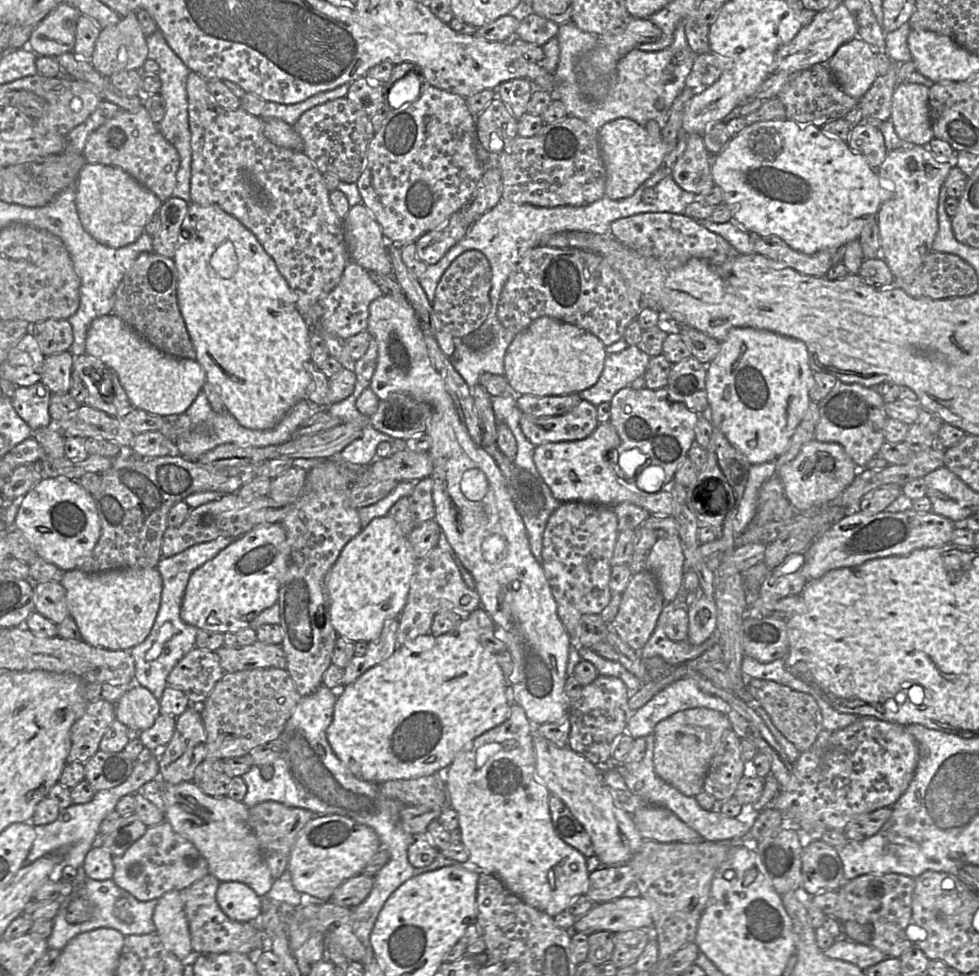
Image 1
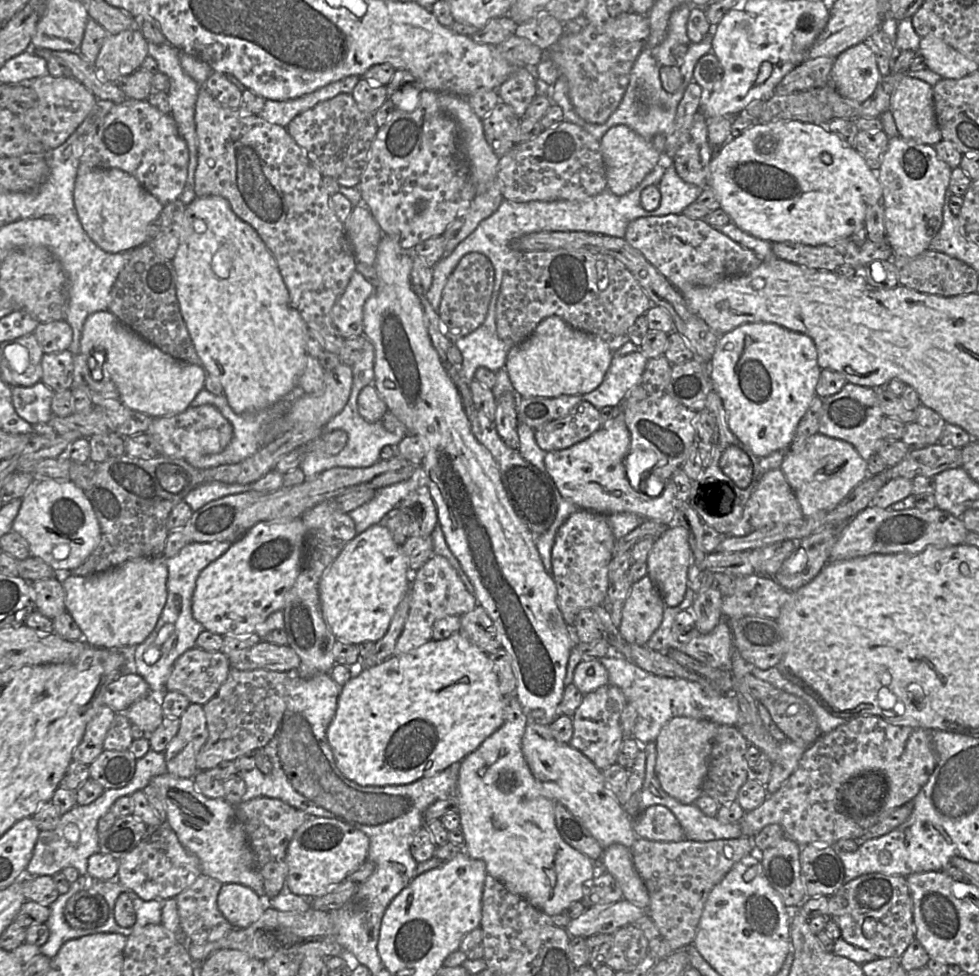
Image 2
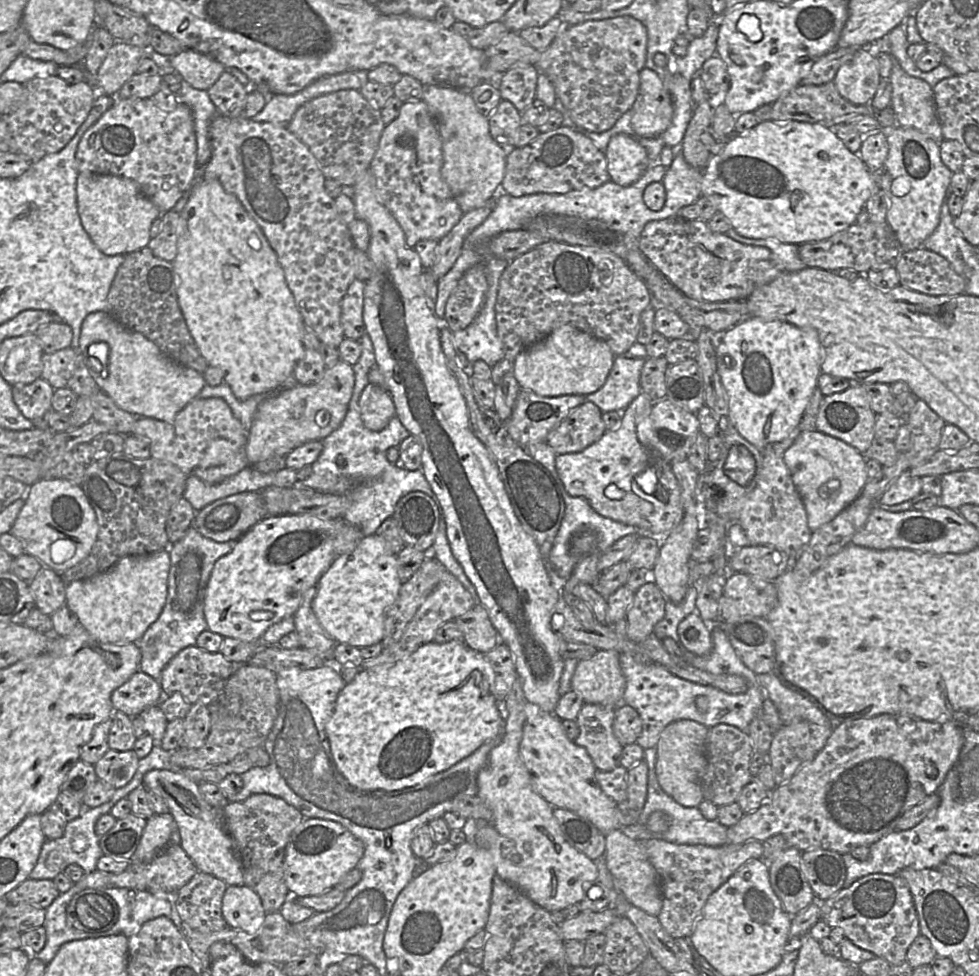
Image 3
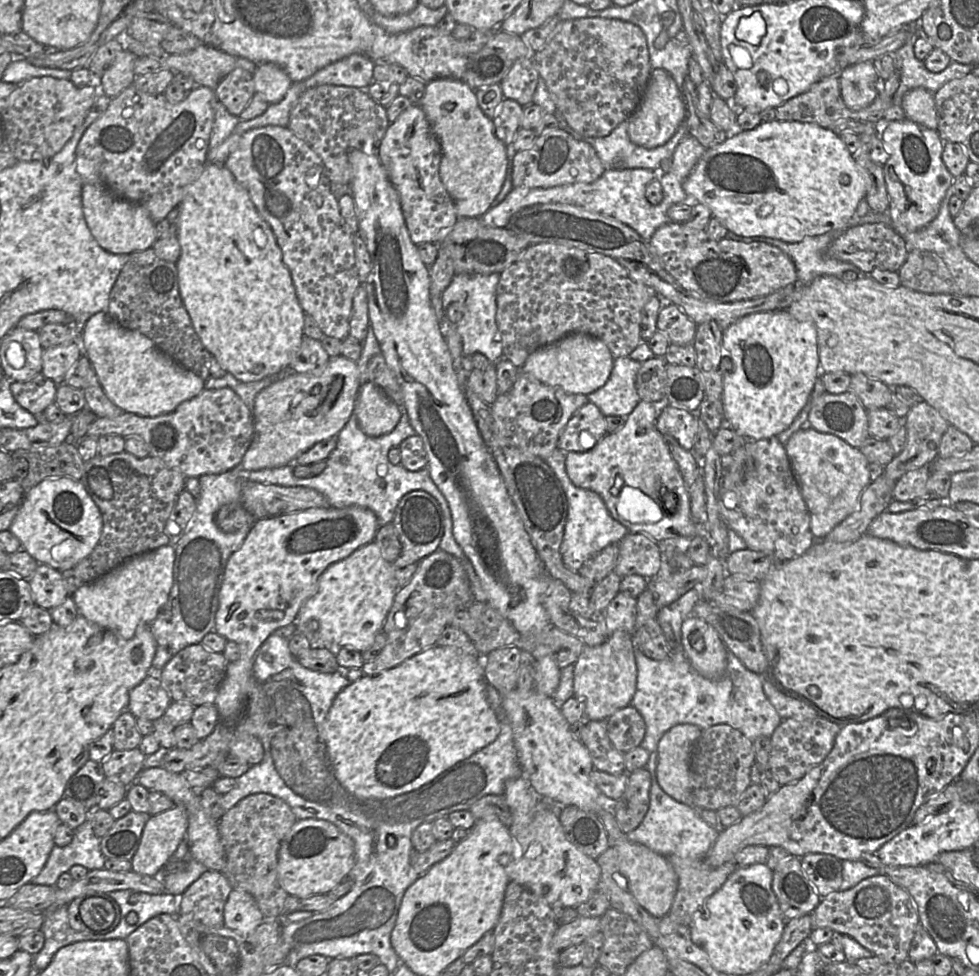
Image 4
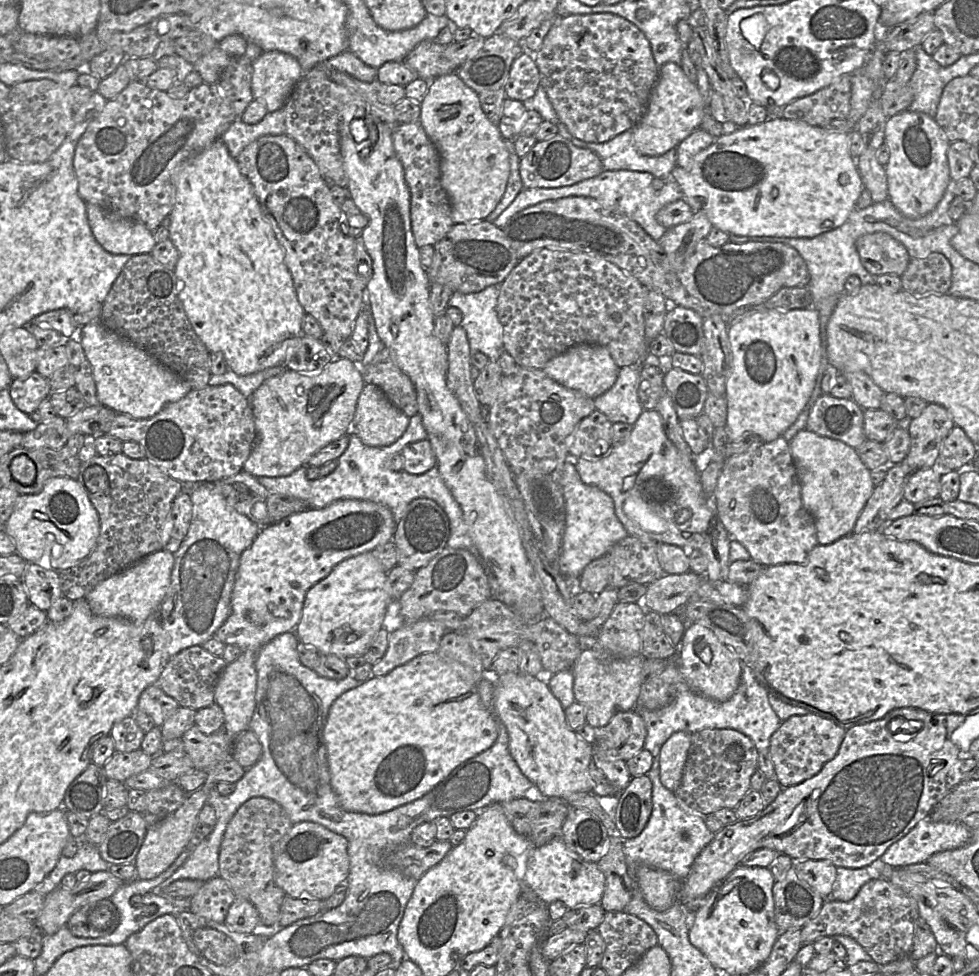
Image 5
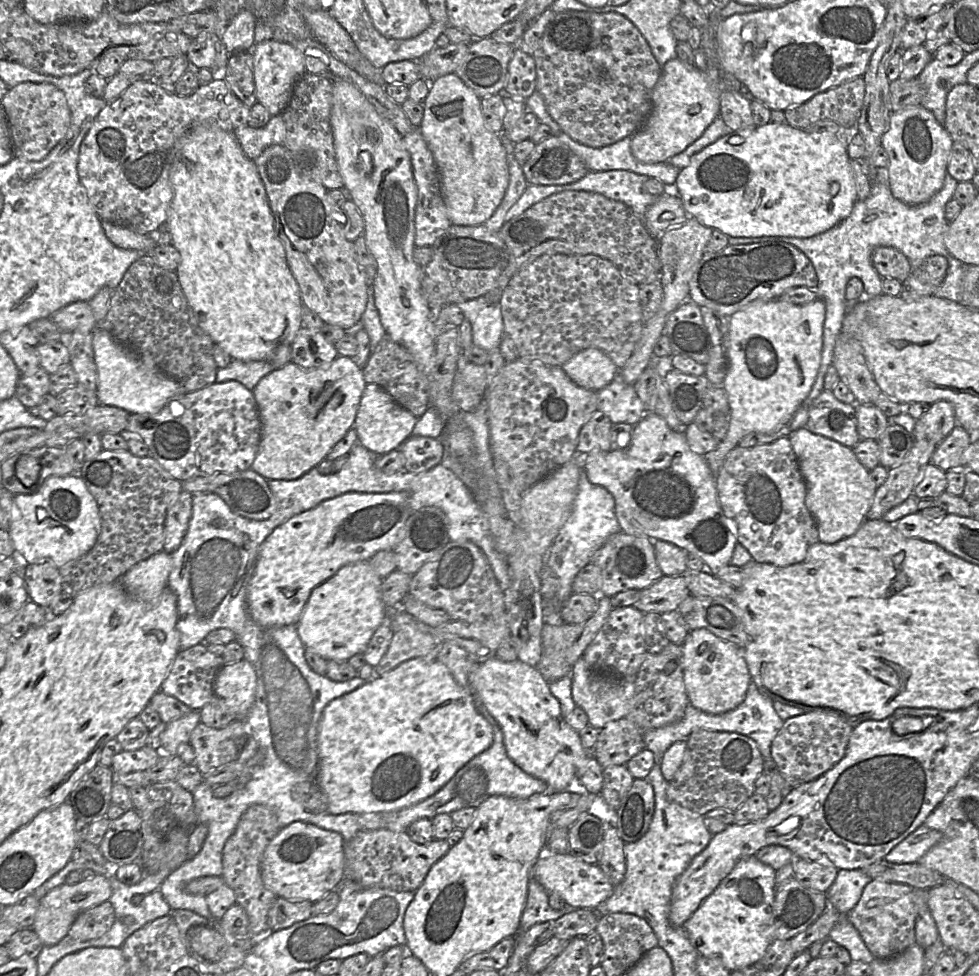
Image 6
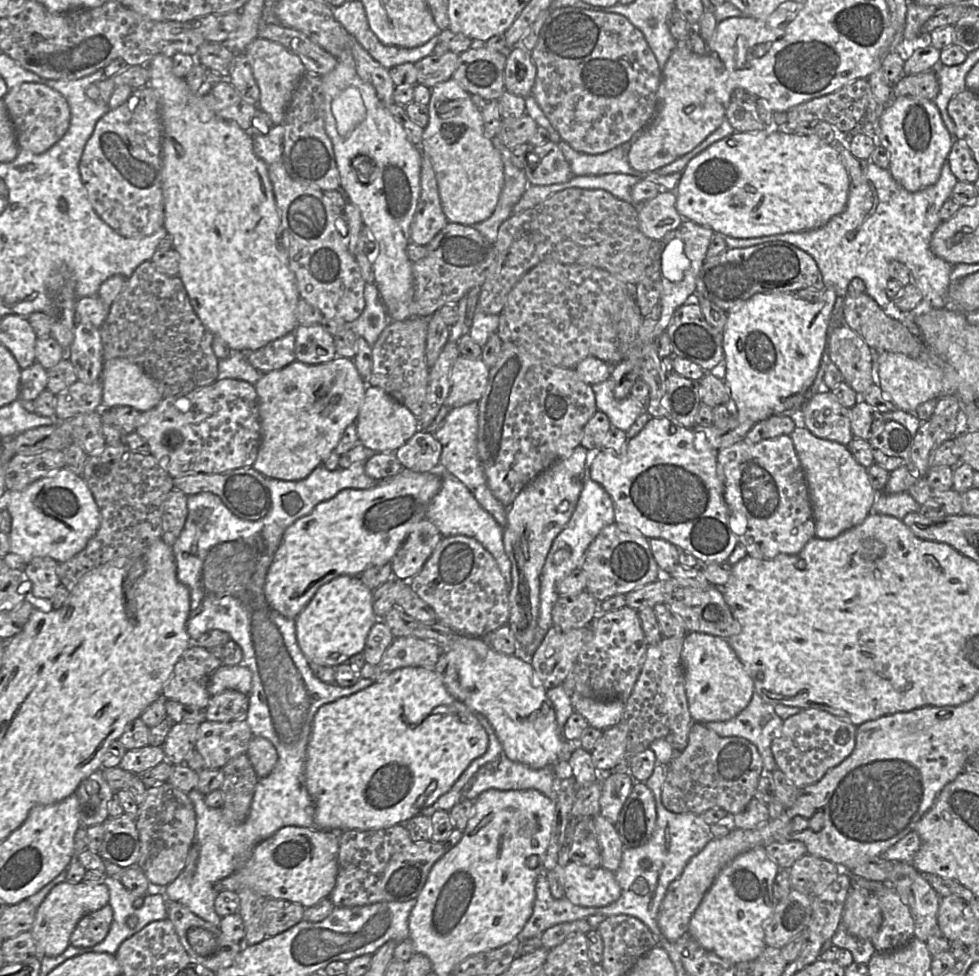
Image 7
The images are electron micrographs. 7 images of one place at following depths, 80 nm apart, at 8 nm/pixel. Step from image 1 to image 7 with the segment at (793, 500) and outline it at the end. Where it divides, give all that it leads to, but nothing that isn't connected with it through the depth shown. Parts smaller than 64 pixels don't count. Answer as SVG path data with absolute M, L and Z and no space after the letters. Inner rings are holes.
M798 424L790 435L804 471L815 519L815 535L833 539L862 523L873 512L877 491L867 473L849 449L836 441L818 438L804 425Z

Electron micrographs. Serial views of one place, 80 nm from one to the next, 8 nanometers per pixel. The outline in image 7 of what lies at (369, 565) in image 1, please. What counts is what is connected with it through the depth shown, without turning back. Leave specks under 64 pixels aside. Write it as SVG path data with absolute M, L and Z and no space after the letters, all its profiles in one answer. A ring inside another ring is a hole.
M341 575L322 585L295 618L297 642L308 662L336 667L363 652L368 633L378 620L372 602L373 591L362 583L359 576Z

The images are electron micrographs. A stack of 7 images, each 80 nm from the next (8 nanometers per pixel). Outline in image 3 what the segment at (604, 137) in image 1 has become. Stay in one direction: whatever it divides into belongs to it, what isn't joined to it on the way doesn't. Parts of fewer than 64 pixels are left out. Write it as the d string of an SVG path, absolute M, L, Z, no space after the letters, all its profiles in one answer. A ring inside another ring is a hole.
M623 133L610 139L604 155L610 180L623 187L636 182L651 165L646 149Z

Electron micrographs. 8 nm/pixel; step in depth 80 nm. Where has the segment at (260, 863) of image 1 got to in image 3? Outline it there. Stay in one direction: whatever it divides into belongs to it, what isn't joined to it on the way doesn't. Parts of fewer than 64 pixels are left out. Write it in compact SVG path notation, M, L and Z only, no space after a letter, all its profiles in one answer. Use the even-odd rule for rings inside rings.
M179 770L148 771L143 785L158 793L166 802L181 837L181 847L200 872L223 880L228 886L243 886L240 861L234 852L232 841L225 831L222 810L211 807L203 798L199 786Z

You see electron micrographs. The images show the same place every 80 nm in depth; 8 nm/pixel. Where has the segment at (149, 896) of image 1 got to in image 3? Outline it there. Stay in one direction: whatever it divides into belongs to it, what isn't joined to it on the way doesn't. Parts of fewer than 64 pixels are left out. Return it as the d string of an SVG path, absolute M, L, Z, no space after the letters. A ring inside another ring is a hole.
M169 844L151 862L130 864L130 869L146 880L146 891L152 894L177 893L198 872L179 844Z

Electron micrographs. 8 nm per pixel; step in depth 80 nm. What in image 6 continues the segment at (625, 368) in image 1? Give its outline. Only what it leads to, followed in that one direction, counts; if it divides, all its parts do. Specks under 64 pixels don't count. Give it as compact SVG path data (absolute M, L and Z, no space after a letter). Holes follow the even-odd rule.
M618 374L603 389L596 392L597 409L603 412L612 424L636 425L644 416L644 406L634 384L626 383Z

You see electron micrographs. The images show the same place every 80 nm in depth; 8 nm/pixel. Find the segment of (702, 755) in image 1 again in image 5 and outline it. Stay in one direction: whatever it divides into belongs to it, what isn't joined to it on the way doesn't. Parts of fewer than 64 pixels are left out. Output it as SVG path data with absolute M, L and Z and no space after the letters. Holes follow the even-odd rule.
M679 731L663 744L659 754L659 771L662 785L674 792L680 785L693 733Z

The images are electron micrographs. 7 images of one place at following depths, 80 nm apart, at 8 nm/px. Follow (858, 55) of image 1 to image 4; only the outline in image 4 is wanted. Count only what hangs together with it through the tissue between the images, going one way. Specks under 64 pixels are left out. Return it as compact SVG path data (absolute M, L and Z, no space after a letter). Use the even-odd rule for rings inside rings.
M865 61L846 67L839 75L839 82L841 96L847 107L861 110L874 102L884 80L873 62Z

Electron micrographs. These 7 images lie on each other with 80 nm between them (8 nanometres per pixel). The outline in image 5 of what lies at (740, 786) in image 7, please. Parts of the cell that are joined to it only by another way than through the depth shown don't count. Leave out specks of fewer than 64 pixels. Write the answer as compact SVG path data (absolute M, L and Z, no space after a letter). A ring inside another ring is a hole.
M702 729L692 734L691 746L685 763L683 776L674 794L694 812L708 816L721 808L735 809L744 796L752 789L751 777L758 769L758 750L750 738L730 729Z

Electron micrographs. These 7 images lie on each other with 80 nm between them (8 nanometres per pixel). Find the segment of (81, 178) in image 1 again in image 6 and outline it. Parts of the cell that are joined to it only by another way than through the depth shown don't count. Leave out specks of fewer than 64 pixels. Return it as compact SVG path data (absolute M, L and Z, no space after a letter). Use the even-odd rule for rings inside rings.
M102 220L102 227L109 240L117 247L150 252L158 245L153 234L139 233L132 228Z

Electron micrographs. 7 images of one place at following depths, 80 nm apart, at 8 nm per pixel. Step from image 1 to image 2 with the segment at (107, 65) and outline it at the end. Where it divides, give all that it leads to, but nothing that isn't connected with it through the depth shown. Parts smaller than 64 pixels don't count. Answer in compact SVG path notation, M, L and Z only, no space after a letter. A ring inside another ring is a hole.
M139 28L109 34L93 64L106 80L117 83L137 71L148 56L148 41Z

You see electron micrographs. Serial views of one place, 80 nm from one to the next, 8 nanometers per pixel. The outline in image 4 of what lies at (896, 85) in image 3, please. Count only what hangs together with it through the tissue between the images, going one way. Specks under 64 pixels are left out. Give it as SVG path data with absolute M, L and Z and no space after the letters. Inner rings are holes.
M918 87L907 92L901 102L905 118L932 130L938 129L934 95Z

